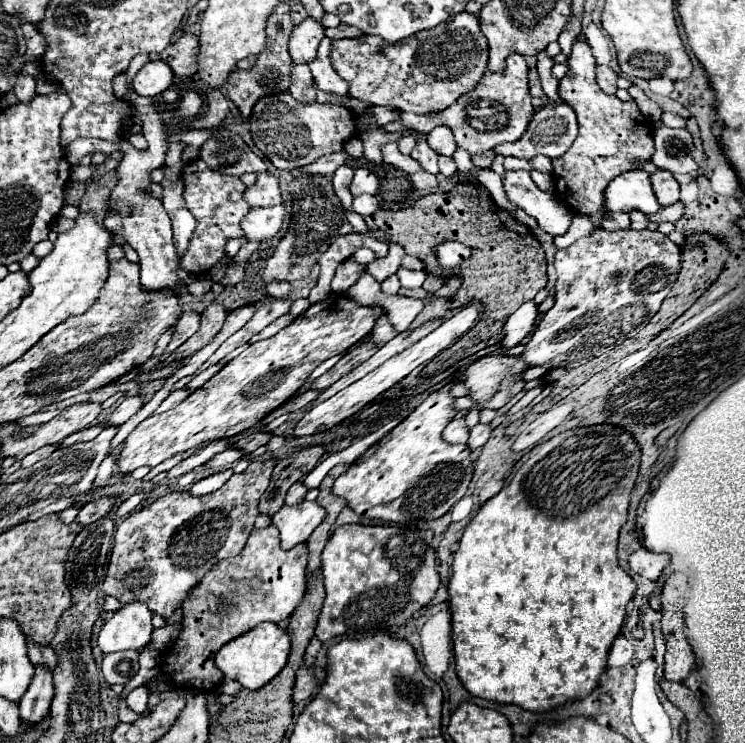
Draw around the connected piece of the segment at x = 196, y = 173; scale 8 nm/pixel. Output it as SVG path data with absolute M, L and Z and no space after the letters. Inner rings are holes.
M194 159L194 163L188 163L182 169L182 179L184 179L186 207L198 221L198 227L194 229L194 235L190 239L190 247L182 259L182 265L192 275L202 275L202 271L208 271L216 261L224 257L228 239L244 235L240 219L250 211L250 207L242 197L246 185L238 177L224 175L220 171L206 167L204 161L200 159Z

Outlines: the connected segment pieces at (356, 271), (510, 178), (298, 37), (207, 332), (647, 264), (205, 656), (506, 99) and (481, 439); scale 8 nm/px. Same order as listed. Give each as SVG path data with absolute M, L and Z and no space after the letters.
M344 261L342 265L338 265L330 287L334 289L334 293L344 293L344 291L348 291L348 287L358 279L358 275L360 275L364 269L366 269L364 265L358 265L358 263L354 263L354 261Z
M506 171L502 175L502 185L506 197L532 215L546 233L552 237L566 233L574 211L568 205L562 205L556 195L540 191L528 171Z
M312 17L296 23L290 33L290 55L296 63L310 63L316 57L316 49L324 39L324 27Z
M210 303L204 311L202 311L202 325L198 329L198 333L194 333L194 337L190 337L180 349L176 349L166 361L176 361L176 359L184 359L194 355L198 349L202 349L208 341L214 339L214 335L220 331L224 319L226 319L228 311L224 309L222 303Z
M600 227L588 237L578 239L570 247L558 249L554 265L558 273L554 287L554 307L546 311L544 317L538 321L520 357L524 357L530 365L572 369L588 363L592 357L614 349L626 339L626 335L646 325L656 315L678 277L680 247L660 231L634 231L632 227L620 231L606 231Z
M276 525L252 529L242 553L214 565L214 569L206 573L206 577L190 591L182 603L184 631L168 647L166 661L162 653L162 671L168 673L176 685L200 689L200 693L216 689L224 679L224 673L218 671L212 661L216 651L224 643L232 641L240 633L254 629L262 621L280 623L282 619L290 617L306 593L306 561L306 543L288 551L280 549Z
M512 53L506 59L506 67L502 73L486 71L482 83L478 83L474 91L458 97L458 101L448 109L428 115L402 113L398 119L406 127L422 133L430 133L430 129L436 125L446 125L454 131L456 145L468 151L470 155L476 155L494 149L498 143L518 141L524 135L532 115L534 115L534 107L532 107L532 97L528 93L528 65L520 53Z
M478 423L476 427L470 429L470 439L468 439L468 447L472 451L476 451L478 447L482 447L488 439L490 439L490 425L484 425L484 423Z

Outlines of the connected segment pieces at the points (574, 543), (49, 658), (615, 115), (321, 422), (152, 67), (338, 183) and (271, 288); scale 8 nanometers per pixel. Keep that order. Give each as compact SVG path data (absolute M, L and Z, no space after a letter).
M590 425L590 427L574 427L568 431L562 431L560 435L536 445L532 451L528 451L520 465L514 469L512 479L508 479L498 495L488 499L478 515L466 525L464 535L460 539L460 547L454 553L452 561L452 577L448 583L448 605L452 611L452 647L454 647L454 659L456 659L456 673L462 681L462 685L474 695L492 699L498 703L514 703L528 711L548 711L550 707L562 705L568 699L582 699L586 697L596 685L606 669L608 649L614 641L614 637L620 633L626 605L634 597L636 583L632 577L618 565L616 557L616 545L618 545L618 531L626 523L628 513L628 501L630 491L636 483L640 467L640 447L634 441L634 437L616 425Z
M28 641L28 655L32 665L48 665L50 669L56 667L56 655L50 645L30 645Z
M578 35L572 53L568 55L568 73L560 79L560 97L574 109L580 125L580 133L568 153L554 159L554 175L564 181L570 195L567 203L582 215L594 219L600 227L606 213L604 189L616 175L634 169L636 159L650 159L654 153L652 123L640 113L634 101L620 101L606 95L596 83L596 57L584 35Z
M466 305L466 307L462 307L454 317L444 319L442 325L440 325L438 329L434 329L430 335L422 337L420 341L416 341L414 345L410 345L408 349L404 349L402 353L398 353L398 355L394 355L392 359L384 361L380 367L376 367L374 371L370 371L366 377L362 377L362 379L358 379L356 383L348 385L346 389L338 391L338 393L332 395L330 399L326 399L326 401L322 401L322 403L318 403L316 407L308 409L308 411L302 415L302 419L296 423L294 435L298 435L298 437L302 437L302 435L312 435L312 433L326 431L326 429L342 423L344 419L348 419L350 415L354 415L356 411L360 411L364 405L368 405L370 401L376 401L376 399L380 397L380 393L384 393L386 389L394 387L394 385L396 385L400 379L404 379L412 369L416 369L416 367L422 365L422 363L428 363L428 361L434 359L440 351L444 351L444 349L448 349L450 345L454 345L456 339L460 339L460 337L474 325L476 319L478 319L478 307L476 307L476 305Z
M148 61L132 79L132 87L142 97L164 93L174 81L174 71L164 61Z
M342 165L342 167L338 167L336 171L334 171L334 175L332 175L332 183L334 183L334 193L336 193L336 197L342 201L342 205L344 205L344 209L346 211L350 211L352 207L352 193L350 193L350 181L352 181L352 175L354 175L354 169L350 169L350 167L346 167L346 165Z
M271 282L266 288L267 293L273 298L284 298L291 291L291 285L289 282Z

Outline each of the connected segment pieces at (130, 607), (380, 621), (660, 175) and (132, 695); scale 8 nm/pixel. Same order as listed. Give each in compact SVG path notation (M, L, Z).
M128 603L118 609L112 619L104 623L98 633L98 647L102 653L142 649L152 637L152 613L144 603Z
M342 525L332 533L322 551L322 577L326 587L326 599L314 633L320 641L328 641L338 635L346 635L352 639L376 635L378 631L386 629L386 619L388 627L406 625L416 611L432 601L440 585L436 553L432 547L432 531L408 529L398 525Z
M658 169L650 177L652 177L652 187L660 205L672 205L680 199L680 185L670 171Z
M140 685L140 687L132 689L132 691L128 693L128 697L126 697L128 707L130 707L132 711L140 713L140 715L146 713L146 701L148 701L148 687L146 687L146 685Z

